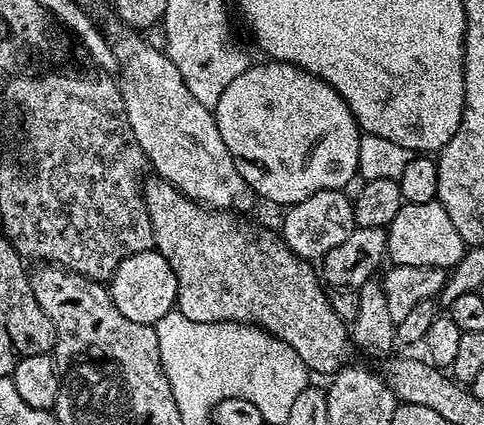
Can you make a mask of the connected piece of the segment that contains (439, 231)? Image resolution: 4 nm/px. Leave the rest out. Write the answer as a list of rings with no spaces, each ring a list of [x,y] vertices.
[[[438,201],[404,203],[387,232],[387,259],[394,265],[415,265],[452,269],[461,261],[465,244],[449,213]]]

